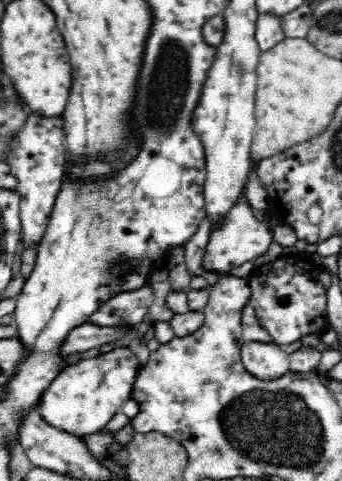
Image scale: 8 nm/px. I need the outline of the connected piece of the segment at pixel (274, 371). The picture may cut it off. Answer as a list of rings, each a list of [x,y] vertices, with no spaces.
[[[243,343],[241,362],[249,374],[261,380],[276,380],[291,370],[289,354],[275,343]]]

